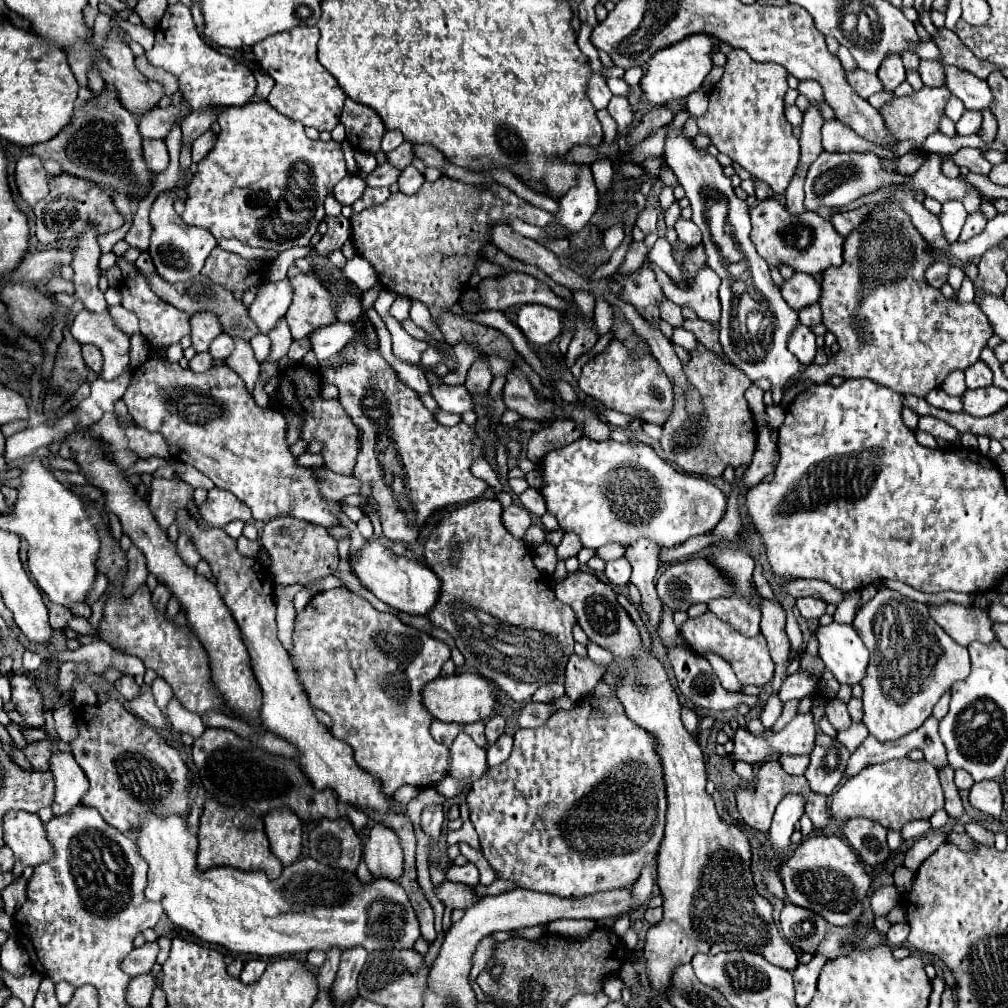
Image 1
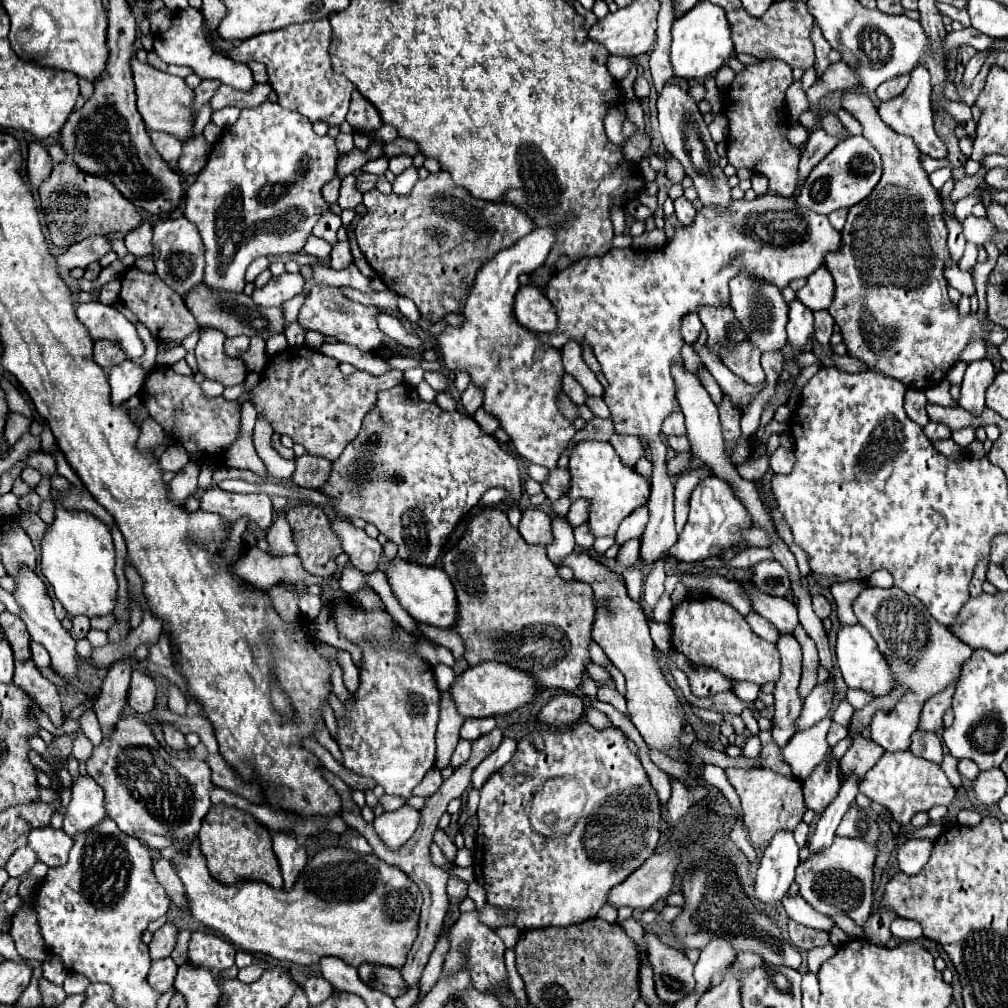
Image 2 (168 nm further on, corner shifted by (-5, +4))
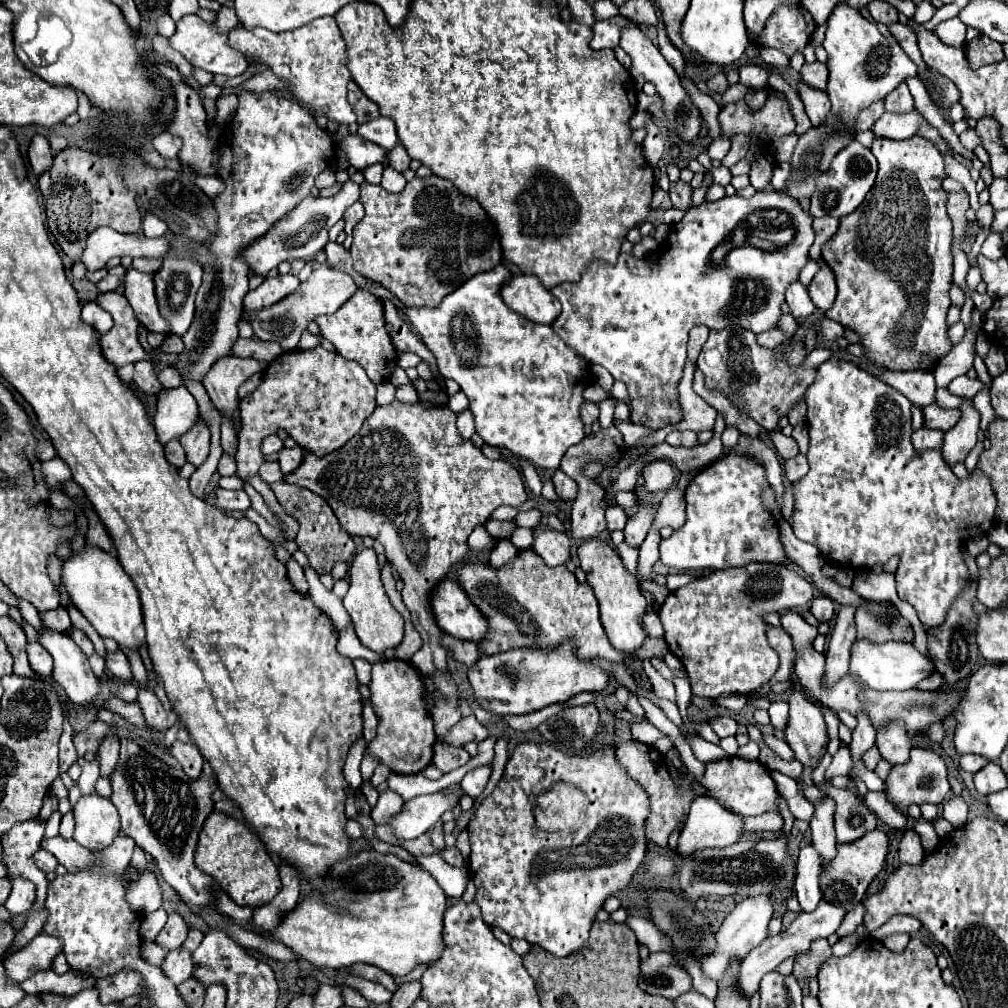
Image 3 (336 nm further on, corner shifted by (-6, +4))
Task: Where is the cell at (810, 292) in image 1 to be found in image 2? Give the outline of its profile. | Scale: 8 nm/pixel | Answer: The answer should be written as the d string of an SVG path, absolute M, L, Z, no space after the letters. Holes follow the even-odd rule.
M820 266L814 274L808 276L806 286L796 292L796 298L804 302L810 310L828 310L834 298L832 274L824 266Z

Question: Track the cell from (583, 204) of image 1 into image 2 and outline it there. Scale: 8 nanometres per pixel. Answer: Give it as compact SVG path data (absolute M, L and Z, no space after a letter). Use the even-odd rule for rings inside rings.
M552 228L532 230L528 236L518 240L518 244L514 244L514 248L506 248L506 252L498 252L498 256L488 260L478 270L478 274L468 290L466 302L460 306L458 314L462 316L464 322L460 326L446 326L442 330L442 334L436 338L438 352L442 354L442 362L448 370L452 370L452 372L464 370L466 374L470 374L470 380L474 384L484 384L482 386L484 388L482 408L500 422L500 428L506 430L506 434L514 442L516 452L520 456L524 456L528 462L544 466L548 470L556 468L560 454L566 450L566 446L570 444L570 440L576 434L576 428L572 426L572 422L568 418L564 418L556 406L558 394L562 392L562 376L564 376L562 354L554 346L540 342L536 332L530 332L528 328L524 328L522 324L518 324L512 318L512 302L514 302L514 294L520 286L518 276L540 268L550 252L550 246L554 244L554 240L556 240L556 232Z

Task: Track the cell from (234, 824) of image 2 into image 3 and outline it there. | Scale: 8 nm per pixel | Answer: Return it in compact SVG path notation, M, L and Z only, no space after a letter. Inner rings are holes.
M223 818L205 820L199 842L195 848L195 864L205 874L211 874L213 880L239 904L239 906L263 906L271 902L281 890L279 870L269 858L263 842L249 830L245 822Z

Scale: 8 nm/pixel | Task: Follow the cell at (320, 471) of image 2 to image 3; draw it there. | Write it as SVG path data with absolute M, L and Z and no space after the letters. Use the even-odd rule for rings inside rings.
M295 446L295 448L283 448L279 452L279 466L281 466L281 472L283 474L291 474L295 472L295 468L299 468L299 464L303 462L303 448L301 446Z

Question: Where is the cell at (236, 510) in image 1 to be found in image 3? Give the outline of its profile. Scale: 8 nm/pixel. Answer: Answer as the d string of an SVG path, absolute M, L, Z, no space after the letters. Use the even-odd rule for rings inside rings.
M215 488L211 504L219 510L249 510L251 508L251 500L245 494L245 490Z

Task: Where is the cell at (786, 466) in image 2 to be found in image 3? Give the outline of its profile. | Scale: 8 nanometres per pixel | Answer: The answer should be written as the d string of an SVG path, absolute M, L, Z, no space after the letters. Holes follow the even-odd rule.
M797 454L795 458L785 460L785 464L783 464L783 472L785 472L785 476L787 476L789 482L797 482L797 480L801 480L801 478L809 472L807 458L805 458L803 454Z

